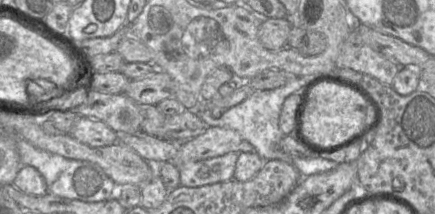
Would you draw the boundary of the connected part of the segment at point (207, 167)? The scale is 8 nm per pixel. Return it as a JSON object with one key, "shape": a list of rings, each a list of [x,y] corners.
{"shape":[[[229,152],[222,156],[181,165],[180,186],[201,187],[232,180],[239,153]]]}

